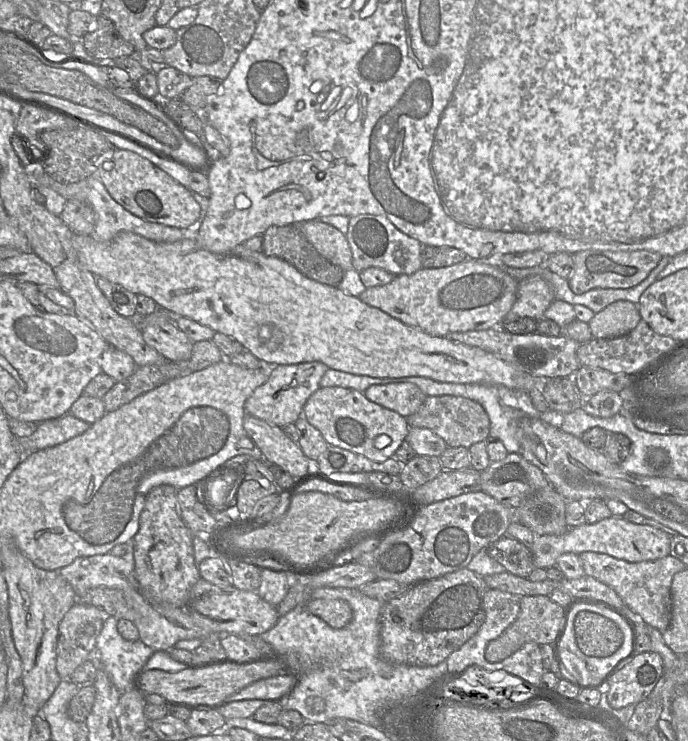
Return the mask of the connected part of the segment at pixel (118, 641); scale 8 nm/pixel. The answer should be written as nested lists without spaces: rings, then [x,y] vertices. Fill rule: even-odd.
[[[109,616],[96,639],[98,663],[114,687],[125,692],[137,683],[138,675],[153,654],[153,649],[140,639],[125,640],[117,630],[118,619]]]

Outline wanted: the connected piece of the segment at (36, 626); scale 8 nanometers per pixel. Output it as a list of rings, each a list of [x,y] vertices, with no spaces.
[[[28,558],[14,566],[2,568],[2,574],[8,591],[12,638],[22,663],[22,704],[25,713],[34,718],[61,682],[56,671],[58,626],[77,601],[77,595],[58,571],[40,569]]]

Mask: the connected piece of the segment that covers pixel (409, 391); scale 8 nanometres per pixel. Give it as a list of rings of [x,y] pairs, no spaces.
[[[389,383],[371,385],[364,392],[365,397],[403,417],[416,413],[427,396],[413,383]]]

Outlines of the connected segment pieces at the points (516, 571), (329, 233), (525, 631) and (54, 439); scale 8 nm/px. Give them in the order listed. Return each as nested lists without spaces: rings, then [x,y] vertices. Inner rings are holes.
[[[503,536],[486,549],[488,555],[502,565],[506,572],[528,579],[534,570],[530,549],[519,541]]]
[[[320,220],[306,221],[298,226],[322,256],[344,270],[354,269],[351,248],[340,230]]]
[[[524,596],[520,602],[520,612],[516,620],[496,639],[490,641],[485,648],[485,659],[490,663],[498,663],[511,656],[528,642],[542,646],[552,645],[562,621],[562,607],[552,602],[548,596]]]
[[[71,413],[38,423],[32,435],[18,438],[21,460],[36,451],[59,445],[81,435],[89,427],[88,423],[74,417]]]

